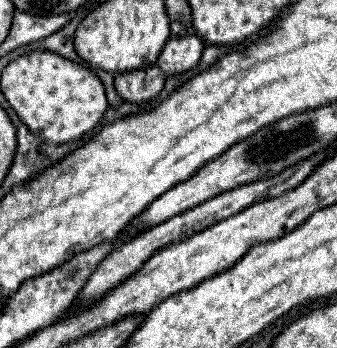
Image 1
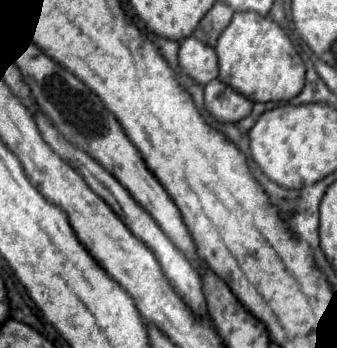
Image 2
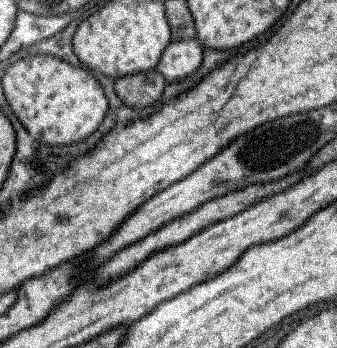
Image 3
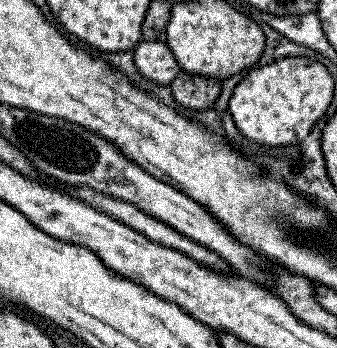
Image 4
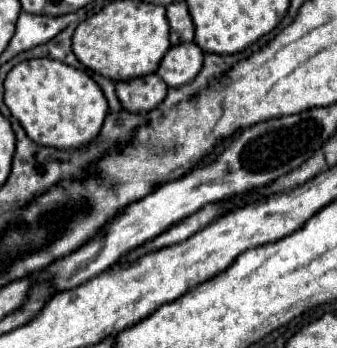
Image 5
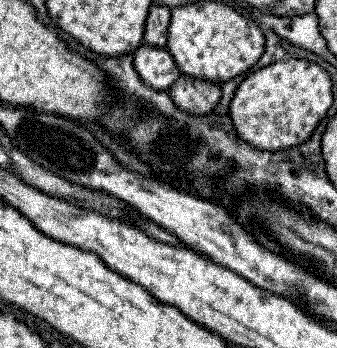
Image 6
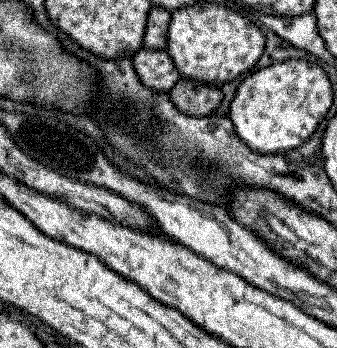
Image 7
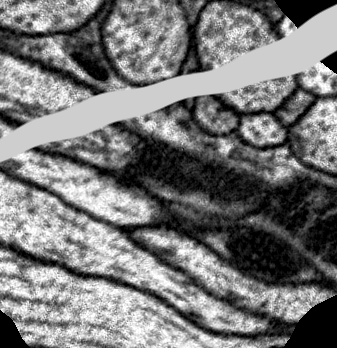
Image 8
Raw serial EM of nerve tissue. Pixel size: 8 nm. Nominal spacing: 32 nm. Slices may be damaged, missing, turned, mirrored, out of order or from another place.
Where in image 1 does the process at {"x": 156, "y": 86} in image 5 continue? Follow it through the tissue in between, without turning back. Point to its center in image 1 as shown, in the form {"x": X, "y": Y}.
{"x": 134, "y": 87}

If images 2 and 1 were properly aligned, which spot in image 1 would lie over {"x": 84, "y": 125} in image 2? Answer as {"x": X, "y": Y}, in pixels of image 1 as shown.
{"x": 264, "y": 158}

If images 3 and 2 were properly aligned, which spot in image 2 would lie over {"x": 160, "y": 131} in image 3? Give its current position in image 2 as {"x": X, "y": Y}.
{"x": 191, "y": 137}

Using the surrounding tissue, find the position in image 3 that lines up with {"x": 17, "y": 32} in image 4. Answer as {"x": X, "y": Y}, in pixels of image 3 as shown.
{"x": 319, "y": 32}

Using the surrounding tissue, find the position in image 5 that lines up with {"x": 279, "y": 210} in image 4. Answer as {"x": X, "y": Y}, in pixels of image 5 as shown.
{"x": 57, "y": 210}

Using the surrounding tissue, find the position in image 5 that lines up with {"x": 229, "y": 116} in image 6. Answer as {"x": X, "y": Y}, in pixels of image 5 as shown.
{"x": 107, "y": 116}

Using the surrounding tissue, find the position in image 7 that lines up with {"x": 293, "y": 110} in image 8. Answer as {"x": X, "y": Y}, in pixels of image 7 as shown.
{"x": 155, "y": 33}

